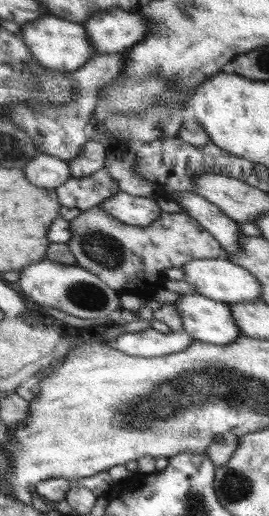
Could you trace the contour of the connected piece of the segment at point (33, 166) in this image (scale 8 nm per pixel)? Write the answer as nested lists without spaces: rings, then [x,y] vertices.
[[[37,153],[30,158],[23,170],[29,174],[29,182],[43,188],[55,189],[71,177],[68,161],[45,153]]]

